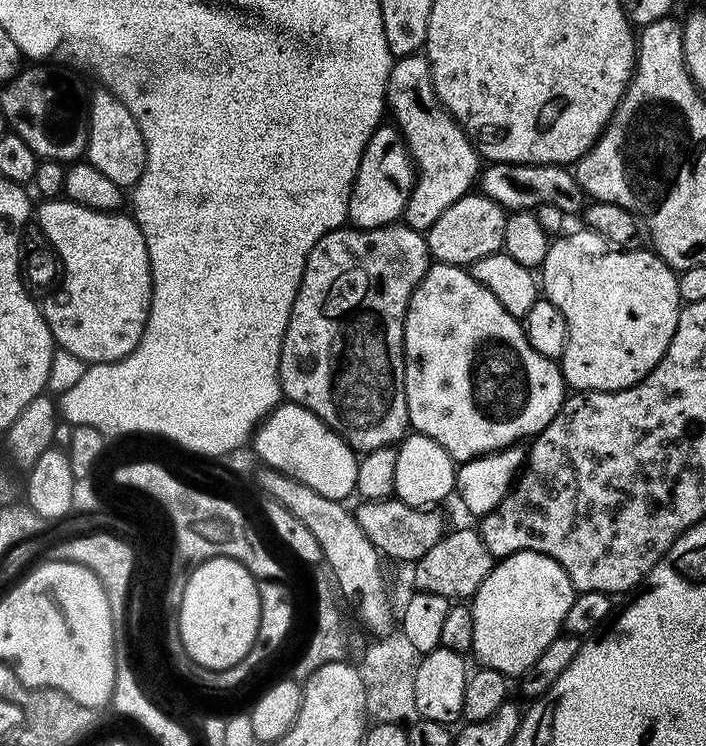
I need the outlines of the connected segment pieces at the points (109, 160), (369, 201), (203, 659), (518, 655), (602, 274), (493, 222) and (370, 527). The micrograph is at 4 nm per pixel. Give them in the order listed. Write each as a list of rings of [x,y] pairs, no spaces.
[[[102,87],[95,89],[92,100],[87,101],[86,111],[88,113],[88,150],[86,153],[87,163],[94,166],[94,170],[102,170],[110,182],[114,182],[122,190],[131,189],[142,178],[142,170],[146,166],[146,142],[142,138],[142,130],[138,130],[138,122],[134,122],[134,114],[114,98]]]
[[[381,123],[374,130],[370,142],[366,142],[366,150],[362,154],[350,194],[348,220],[357,228],[381,228],[397,223],[404,215],[413,183],[414,165],[399,130],[391,123]]]
[[[211,556],[193,567],[188,574],[188,580],[183,581],[184,593],[178,607],[182,646],[188,657],[204,668],[220,667],[220,665],[233,668],[238,662],[248,659],[250,646],[254,646],[256,641],[260,617],[258,581],[250,574],[250,570],[246,570],[246,566],[242,566],[229,556]]]
[[[516,552],[512,556],[503,557],[499,562],[493,563],[490,574],[470,600],[474,614],[474,656],[480,659],[479,663],[483,667],[498,670],[503,676],[523,676],[527,668],[538,662],[542,650],[546,650],[546,646],[550,646],[550,642],[561,635],[564,619],[576,600],[576,595],[577,591],[572,587],[566,570],[562,570],[554,558],[537,552]]]
[[[583,231],[557,235],[549,243],[538,280],[543,295],[566,318],[568,337],[558,361],[565,385],[577,393],[617,392],[645,380],[666,354],[682,307],[677,273],[651,250],[596,252],[596,233]]]
[[[469,194],[458,198],[458,202],[449,206],[438,217],[438,222],[434,222],[434,226],[427,230],[429,257],[442,264],[470,266],[478,262],[478,258],[486,258],[503,249],[507,221],[504,208],[485,196]]]
[[[395,498],[360,502],[357,505],[357,508],[354,508],[354,515],[358,526],[362,526],[362,534],[366,534],[366,538],[370,538],[370,542],[379,550],[381,557],[389,561],[420,560],[422,554],[433,548],[444,537],[446,531],[443,518],[436,513],[439,511],[406,506],[406,502]]]

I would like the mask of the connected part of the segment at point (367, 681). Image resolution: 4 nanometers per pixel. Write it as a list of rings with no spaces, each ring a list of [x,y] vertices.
[[[399,628],[386,637],[381,637],[372,642],[372,646],[365,652],[362,660],[358,662],[360,676],[363,685],[366,686],[367,710],[369,717],[379,724],[406,724],[413,723],[419,719],[417,706],[415,705],[415,677],[421,665],[423,653],[415,649],[411,641],[407,640],[406,634]]]

